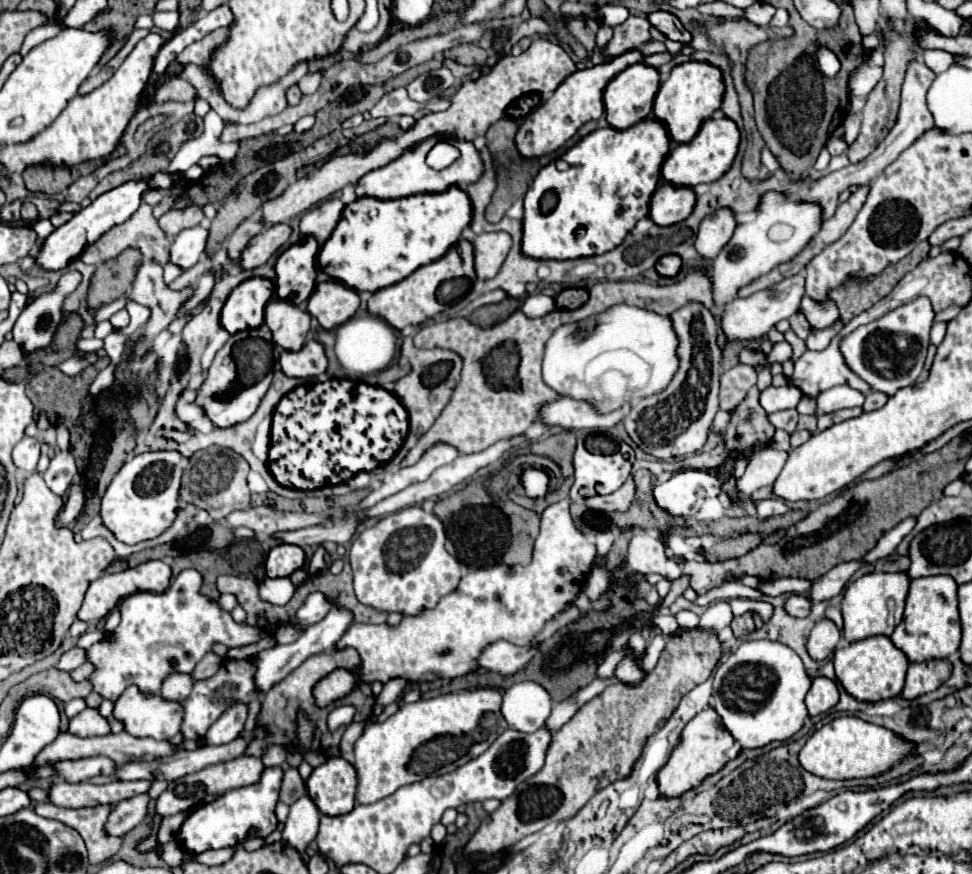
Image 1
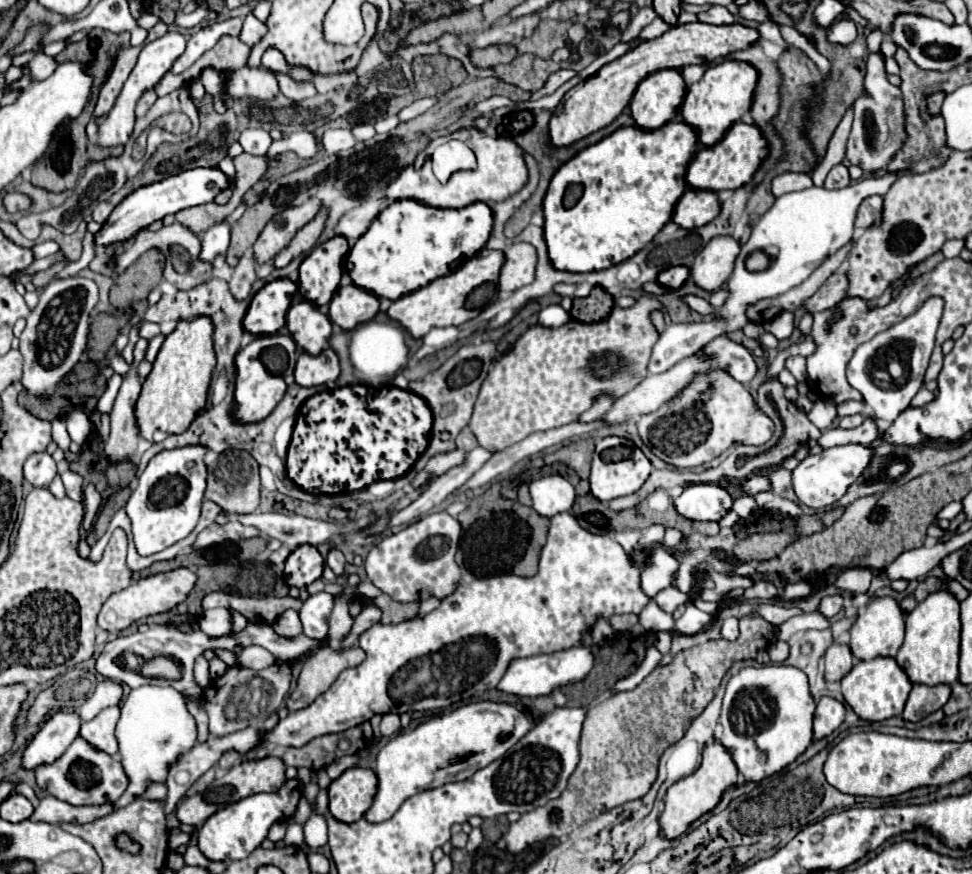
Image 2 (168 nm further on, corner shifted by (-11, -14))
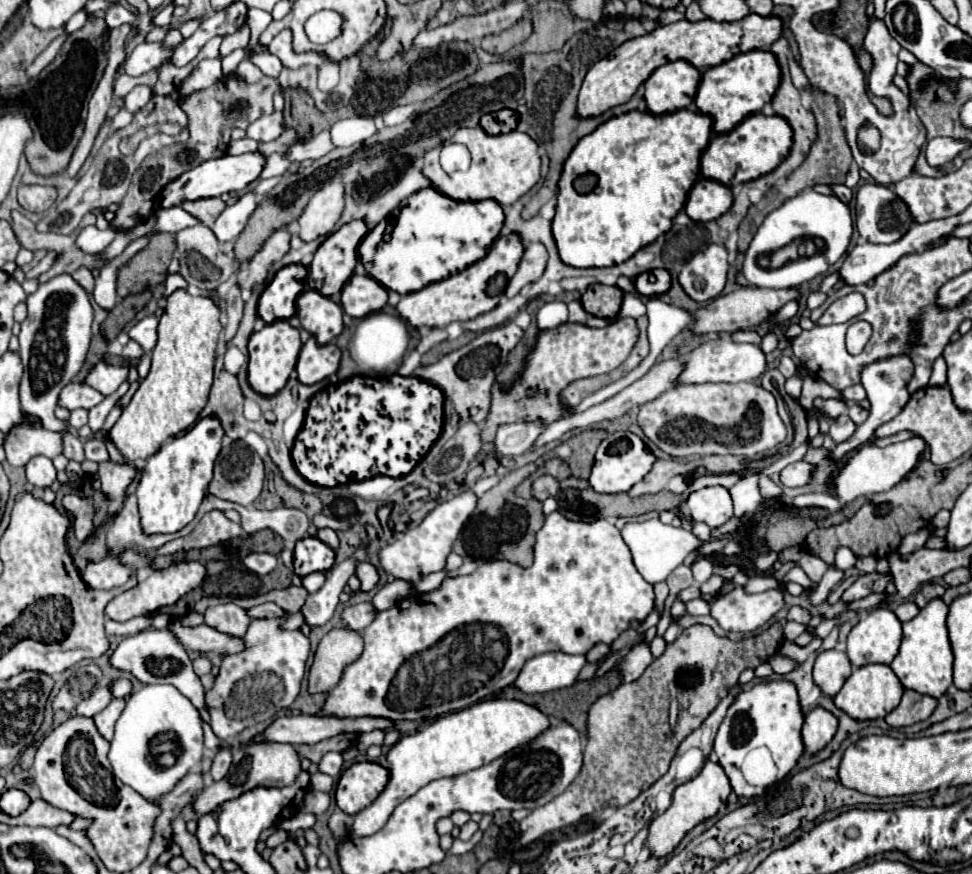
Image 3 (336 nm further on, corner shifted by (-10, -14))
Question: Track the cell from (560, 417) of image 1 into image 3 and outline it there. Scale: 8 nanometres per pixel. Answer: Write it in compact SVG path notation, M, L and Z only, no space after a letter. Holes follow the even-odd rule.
M717 337L701 343L687 355L681 355L683 371L677 377L677 385L695 385L695 383L739 383L755 381L765 371L765 355L757 345L735 343L729 337Z

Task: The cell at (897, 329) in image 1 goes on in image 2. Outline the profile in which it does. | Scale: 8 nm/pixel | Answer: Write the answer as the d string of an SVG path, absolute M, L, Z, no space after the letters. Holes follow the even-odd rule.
M940 297L926 299L926 303L922 303L922 307L918 311L914 311L912 315L902 319L894 327L878 333L874 339L860 345L854 353L854 357L850 359L848 383L862 393L864 403L868 407L872 407L872 411L876 413L878 419L894 421L910 405L912 397L922 387L928 359L934 349L936 329L938 329L940 317L942 317L942 305L944 305L944 301ZM890 361L898 361L904 367L906 379L894 379L888 373Z

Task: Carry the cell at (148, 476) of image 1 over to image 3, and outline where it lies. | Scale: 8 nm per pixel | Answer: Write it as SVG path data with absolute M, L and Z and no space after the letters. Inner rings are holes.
M215 417L201 419L183 437L167 439L157 453L153 453L141 473L137 487L141 527L145 535L177 533L197 515L197 509L207 493L213 477L213 463L221 451L223 427Z

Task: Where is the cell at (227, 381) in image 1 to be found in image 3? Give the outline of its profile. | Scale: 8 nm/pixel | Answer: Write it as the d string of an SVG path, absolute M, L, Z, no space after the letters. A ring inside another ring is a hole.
M275 321L265 325L265 329L257 331L249 339L249 367L247 367L247 381L251 389L263 397L273 397L277 395L287 379L289 373L295 369L297 355L301 349L301 339L299 339L299 329L291 327L289 321Z

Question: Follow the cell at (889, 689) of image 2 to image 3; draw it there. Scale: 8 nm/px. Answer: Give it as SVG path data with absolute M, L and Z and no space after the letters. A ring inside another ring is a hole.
M873 663L873 665L855 669L851 673L851 677L845 681L845 685L841 687L841 691L835 695L833 701L839 709L843 709L853 719L871 721L871 719L883 719L885 715L889 715L889 711L893 711L899 705L903 691L905 689L903 689L899 677L893 673L893 669L889 665Z

